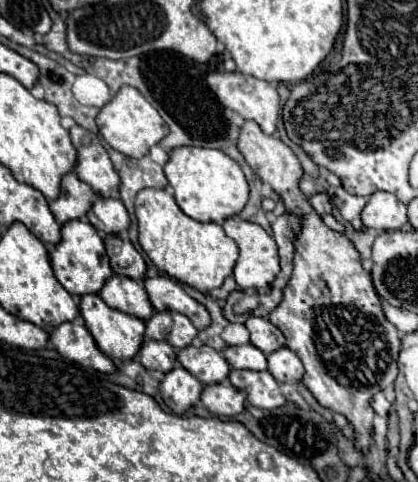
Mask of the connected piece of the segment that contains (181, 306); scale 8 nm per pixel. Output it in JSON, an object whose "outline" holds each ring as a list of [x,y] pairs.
{"outline":[[[153,276],[153,278],[145,278],[143,280],[149,302],[155,310],[163,312],[163,310],[177,310],[181,314],[185,314],[197,330],[203,330],[205,326],[209,326],[209,314],[207,310],[193,300],[191,296],[187,296],[183,292],[183,288],[179,284],[175,284],[175,280],[171,280],[169,276]]]}

